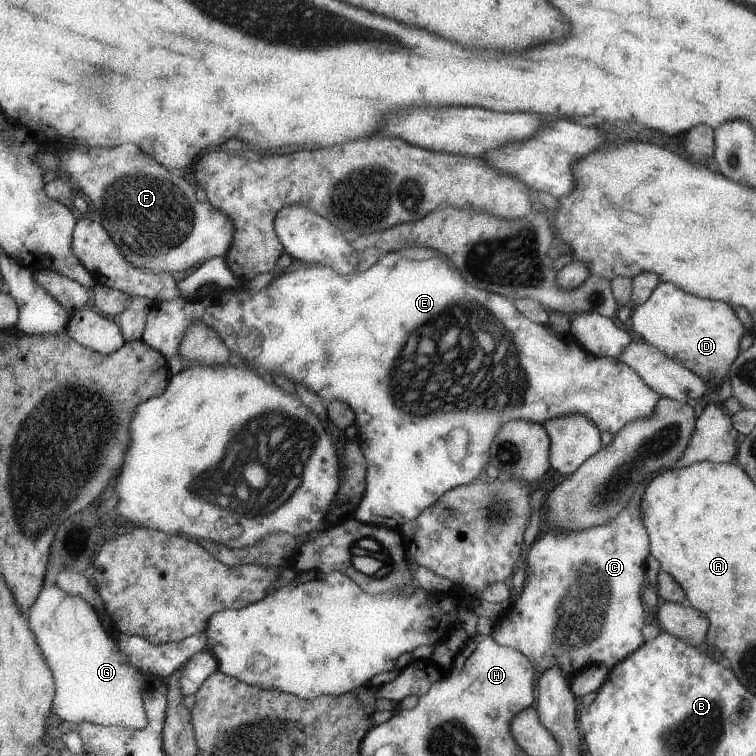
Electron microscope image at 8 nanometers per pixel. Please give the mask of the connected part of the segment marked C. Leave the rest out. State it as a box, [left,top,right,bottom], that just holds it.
[490,470,663,678]

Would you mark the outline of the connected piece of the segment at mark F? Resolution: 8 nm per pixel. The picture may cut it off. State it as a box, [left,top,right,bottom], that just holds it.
[58,144,236,274]

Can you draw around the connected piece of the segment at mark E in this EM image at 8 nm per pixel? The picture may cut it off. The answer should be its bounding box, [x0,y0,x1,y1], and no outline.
[140,246,660,531]

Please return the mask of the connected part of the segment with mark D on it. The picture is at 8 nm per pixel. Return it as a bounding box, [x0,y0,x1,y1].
[625,282,745,388]

